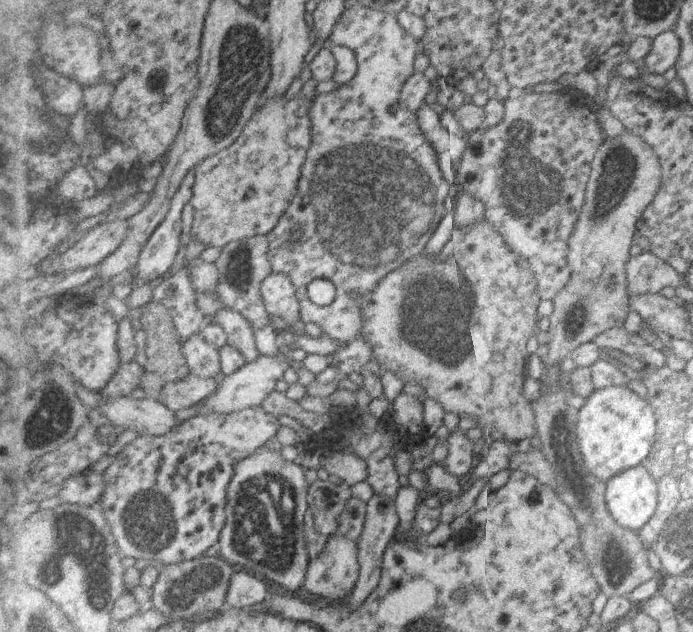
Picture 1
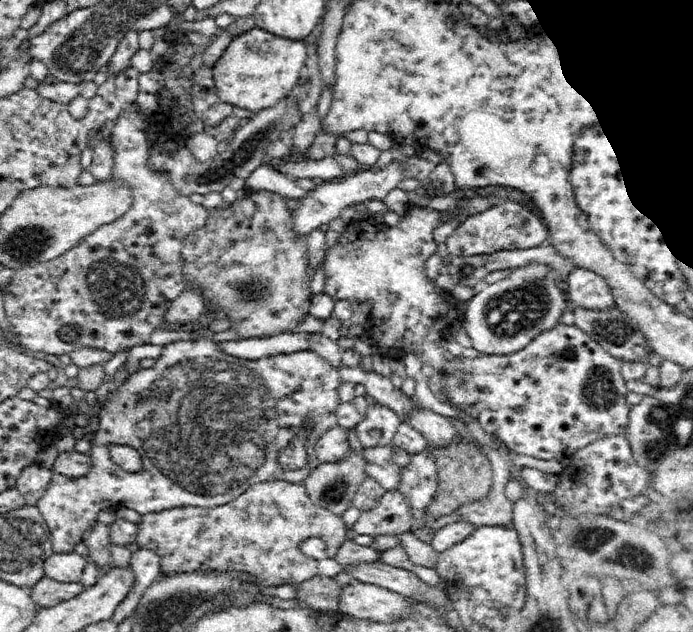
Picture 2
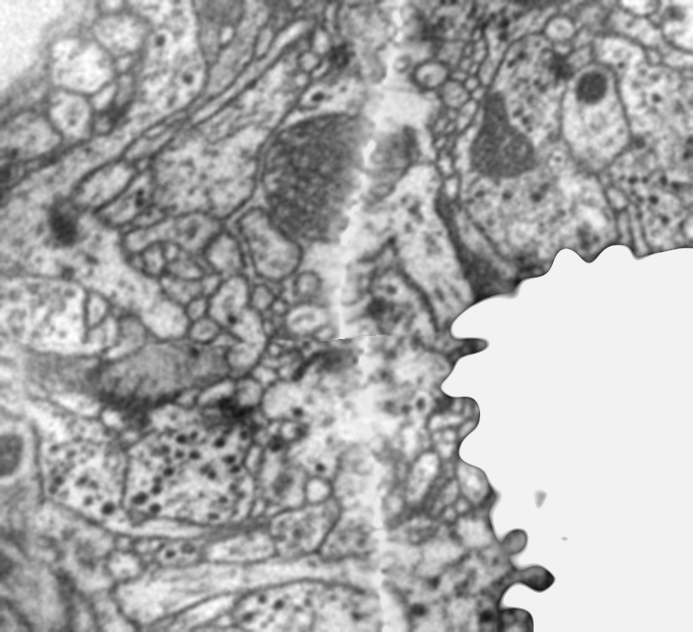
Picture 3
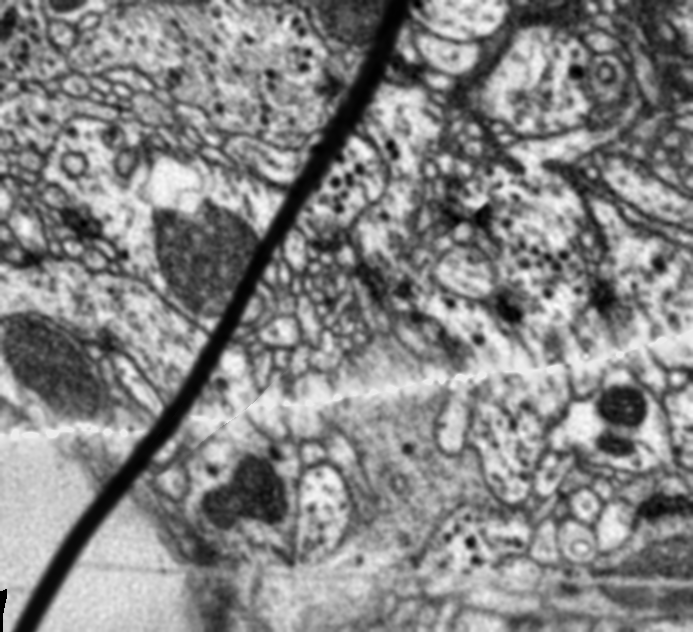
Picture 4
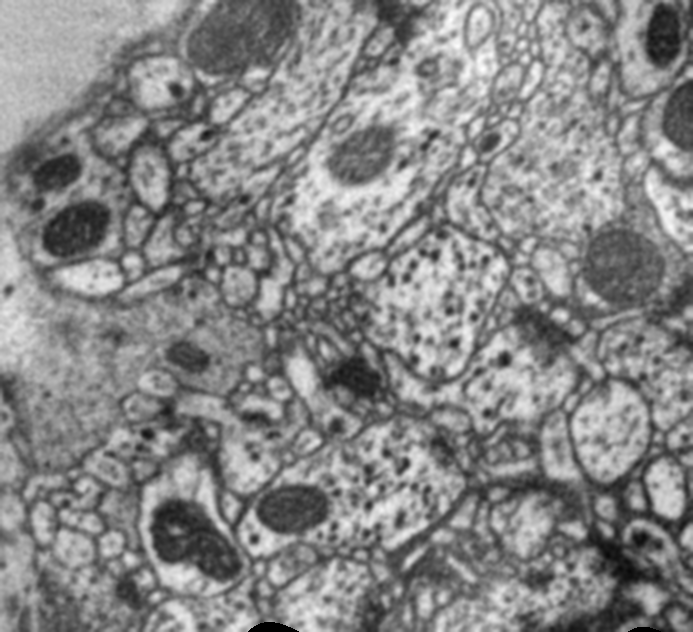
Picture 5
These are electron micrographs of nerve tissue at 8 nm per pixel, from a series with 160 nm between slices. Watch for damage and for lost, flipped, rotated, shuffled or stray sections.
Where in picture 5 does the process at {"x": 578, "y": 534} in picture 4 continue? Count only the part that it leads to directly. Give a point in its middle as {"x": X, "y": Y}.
{"x": 46, "y": 527}

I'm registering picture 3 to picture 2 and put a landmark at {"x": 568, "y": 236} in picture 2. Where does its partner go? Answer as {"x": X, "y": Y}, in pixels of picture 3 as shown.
{"x": 319, "y": 562}

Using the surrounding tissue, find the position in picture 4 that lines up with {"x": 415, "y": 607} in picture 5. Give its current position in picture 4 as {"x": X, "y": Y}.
{"x": 661, "y": 200}

